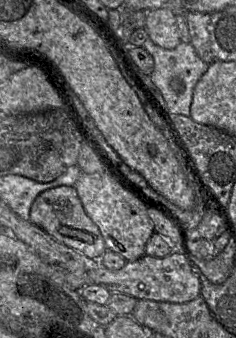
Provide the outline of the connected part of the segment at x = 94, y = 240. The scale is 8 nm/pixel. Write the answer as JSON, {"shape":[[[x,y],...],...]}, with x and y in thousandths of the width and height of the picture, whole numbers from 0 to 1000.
{"shape":[[[254,547],[169,571],[131,609],[123,651],[233,710],[364,760],[419,769],[453,740],[424,680],[364,633],[318,550]]]}

